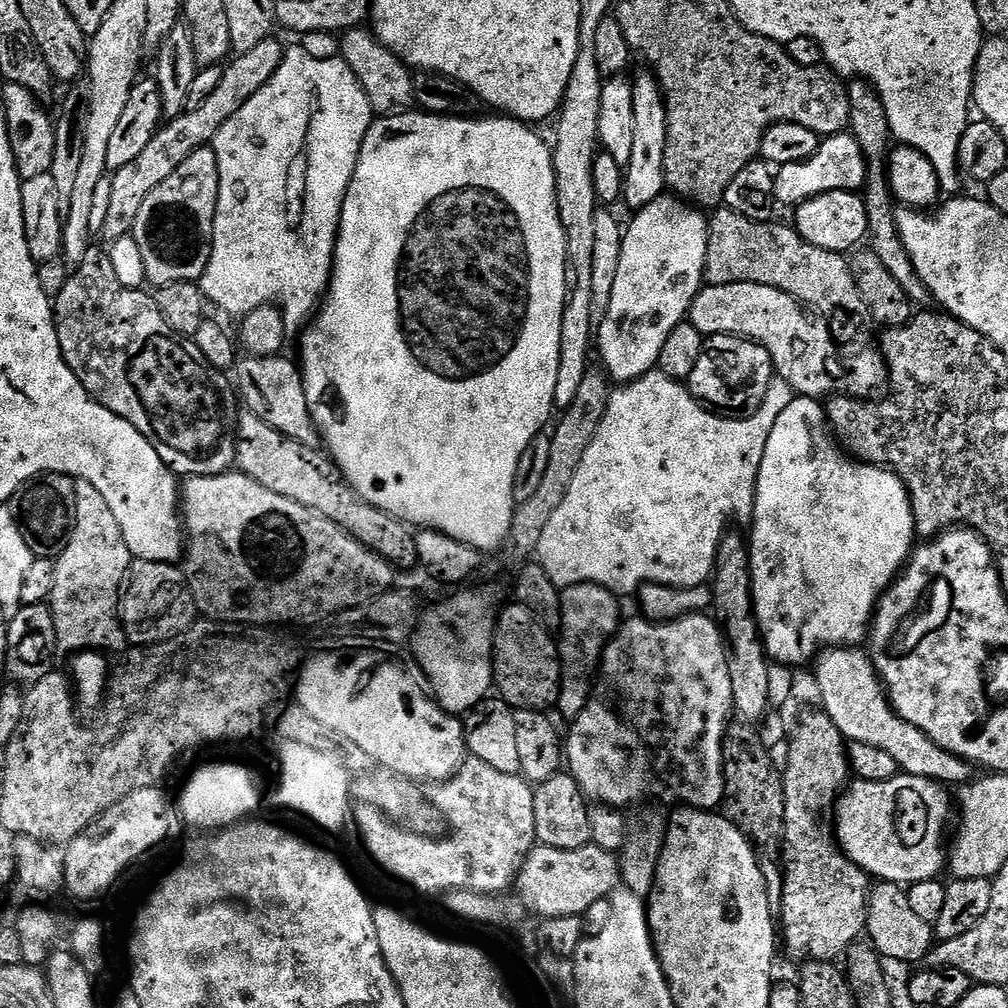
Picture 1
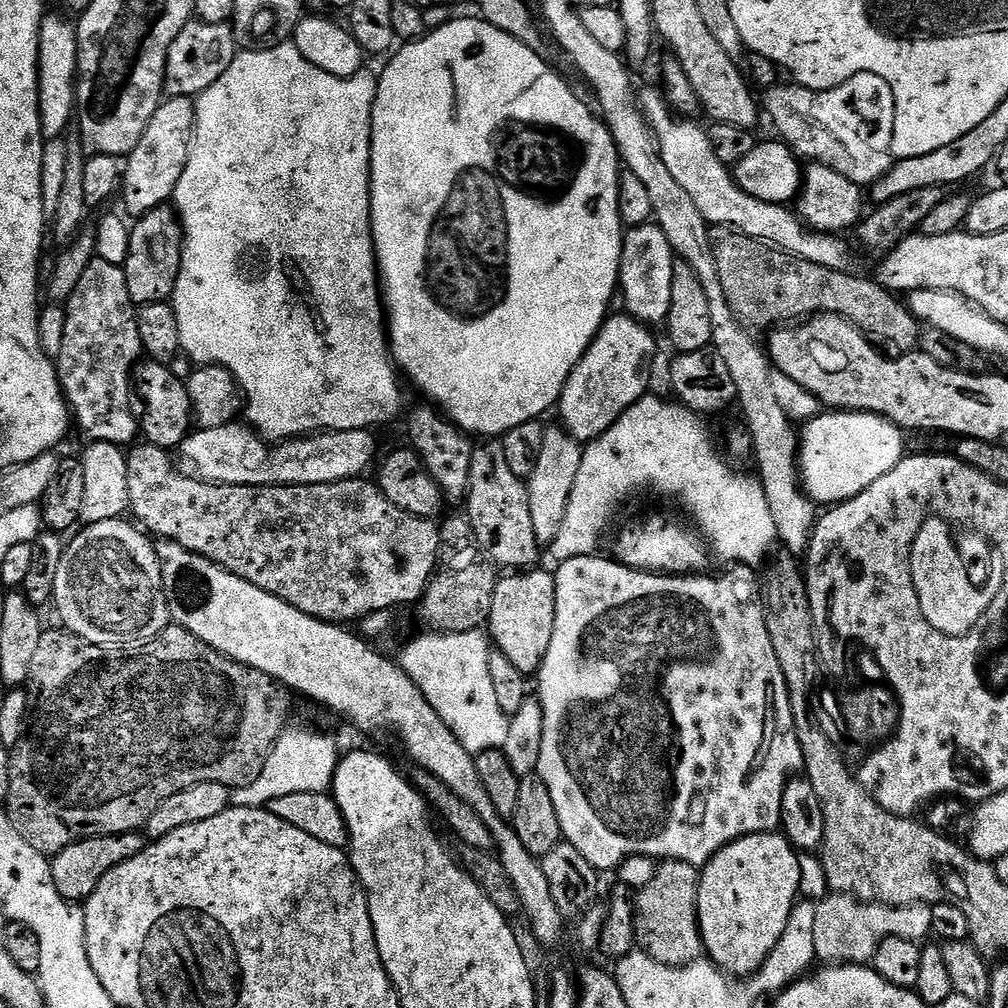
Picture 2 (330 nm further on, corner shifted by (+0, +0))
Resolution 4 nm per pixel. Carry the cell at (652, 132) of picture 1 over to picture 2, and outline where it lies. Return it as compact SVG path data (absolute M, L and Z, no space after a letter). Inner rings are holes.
M655 222L637 228L628 228L624 233L624 245L620 255L619 291L624 292L627 315L645 326L663 325L670 314L670 285L674 283L674 253L666 234Z

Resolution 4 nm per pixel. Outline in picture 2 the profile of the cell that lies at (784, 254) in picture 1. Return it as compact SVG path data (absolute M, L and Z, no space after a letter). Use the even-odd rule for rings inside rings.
M716 226L711 234L722 290L726 290L726 302L730 302L730 310L742 327L772 330L785 322L800 322L829 312L846 318L859 332L881 345L900 348L896 350L904 354L917 351L922 331L920 321L912 315L907 303L889 292L879 279L867 280L864 276L851 276L848 270L806 262L735 230Z

